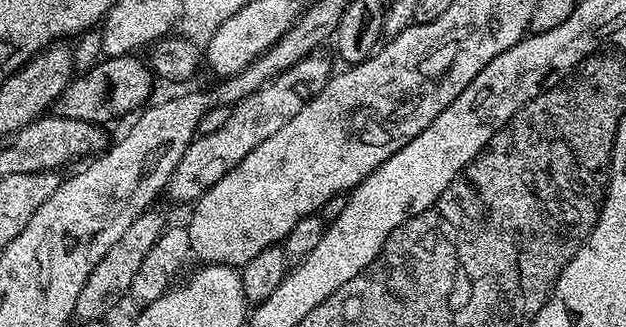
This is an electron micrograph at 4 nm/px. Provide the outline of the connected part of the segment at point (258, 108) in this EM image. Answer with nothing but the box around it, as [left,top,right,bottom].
[167,55,329,206]

